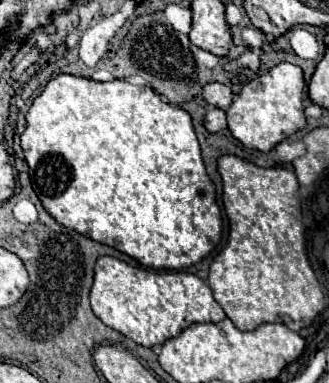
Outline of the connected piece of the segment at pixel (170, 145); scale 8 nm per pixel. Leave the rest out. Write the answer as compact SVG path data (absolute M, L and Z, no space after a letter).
M57 75L55 79L51 79L45 85L43 93L33 101L25 119L27 119L27 125L21 135L21 149L23 149L25 161L29 165L31 185L33 185L33 191L37 193L39 201L43 203L45 211L57 223L61 223L63 227L73 229L73 231L77 231L97 243L109 245L109 247L129 255L131 259L135 259L139 265L149 267L149 269L157 269L157 271L173 271L173 269L189 267L193 263L199 263L203 257L207 257L217 247L217 243L221 239L221 211L215 203L215 185L211 183L211 179L205 173L205 165L201 159L199 141L193 133L191 117L183 109L161 101L159 95L153 93L153 89L149 85L133 85L125 79L97 83L97 81L91 81L85 77Z

